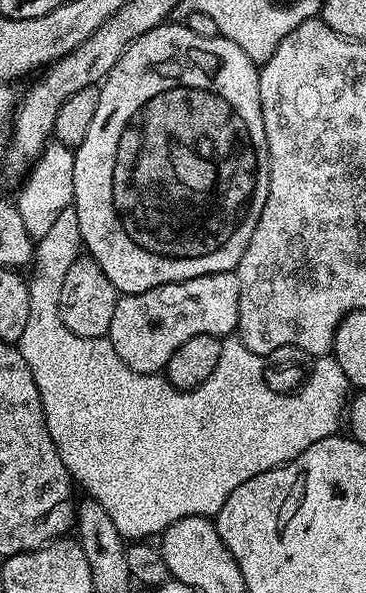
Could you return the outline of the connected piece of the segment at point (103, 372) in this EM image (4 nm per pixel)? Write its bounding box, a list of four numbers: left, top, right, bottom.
[18,207,350,538]

